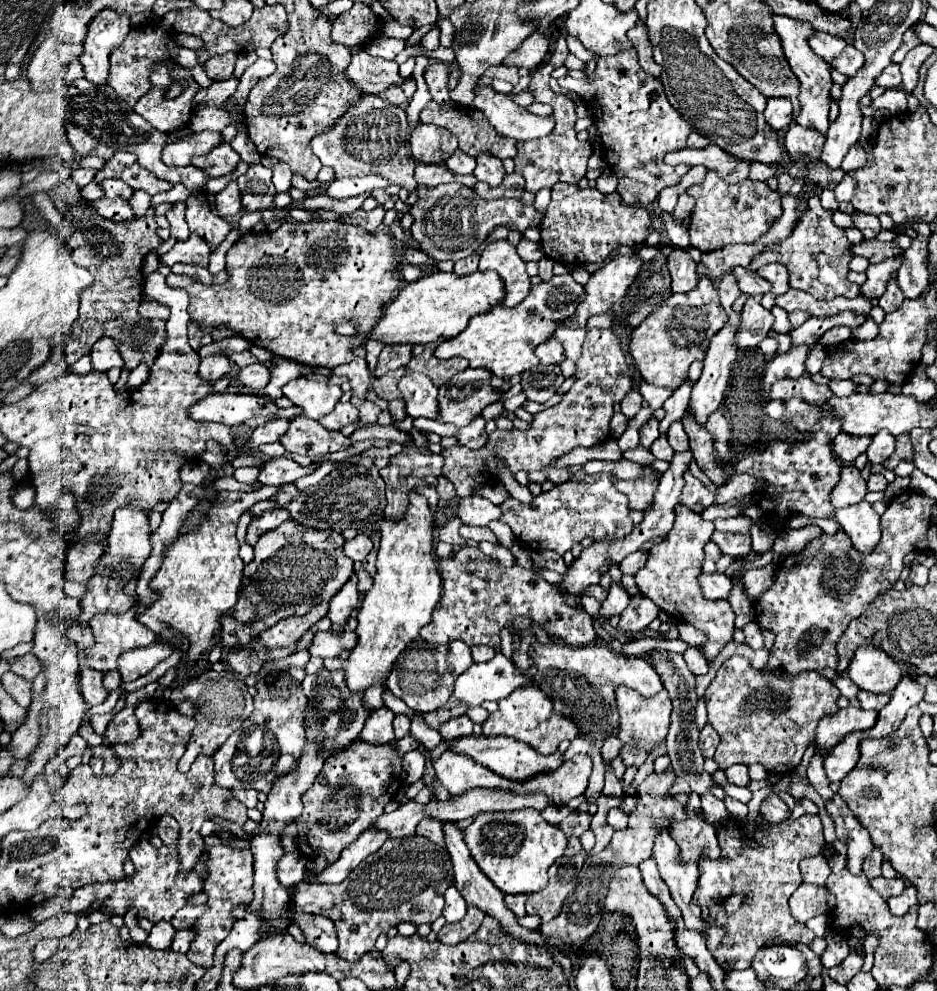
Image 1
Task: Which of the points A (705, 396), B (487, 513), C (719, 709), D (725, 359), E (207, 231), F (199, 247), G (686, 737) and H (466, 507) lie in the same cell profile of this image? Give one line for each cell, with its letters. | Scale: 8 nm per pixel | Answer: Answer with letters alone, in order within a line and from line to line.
A D
B H
C
E
F
G

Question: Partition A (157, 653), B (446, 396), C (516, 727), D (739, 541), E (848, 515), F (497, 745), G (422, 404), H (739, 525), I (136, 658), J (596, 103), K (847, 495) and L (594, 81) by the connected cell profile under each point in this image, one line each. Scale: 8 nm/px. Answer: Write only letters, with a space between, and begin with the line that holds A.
A I
B
C
D
E
F
G
H
J L
K

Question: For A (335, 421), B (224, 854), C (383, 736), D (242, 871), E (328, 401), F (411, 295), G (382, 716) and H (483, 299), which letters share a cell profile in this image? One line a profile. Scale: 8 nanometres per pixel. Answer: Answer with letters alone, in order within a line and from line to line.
A
B D
C G
E
F H

